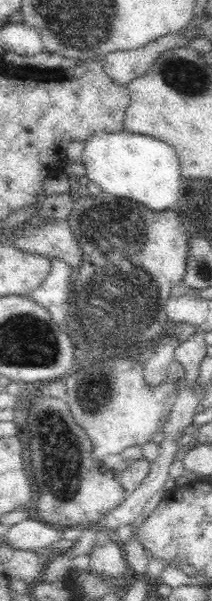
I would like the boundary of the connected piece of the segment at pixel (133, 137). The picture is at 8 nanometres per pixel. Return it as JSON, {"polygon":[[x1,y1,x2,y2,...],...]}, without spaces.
{"polygon":[[126,129,116,132,100,132,84,141,82,161,86,179,96,183,102,193,114,197,132,199,150,211,172,209,180,195,181,178,178,156,164,141,152,136,138,135]]}

